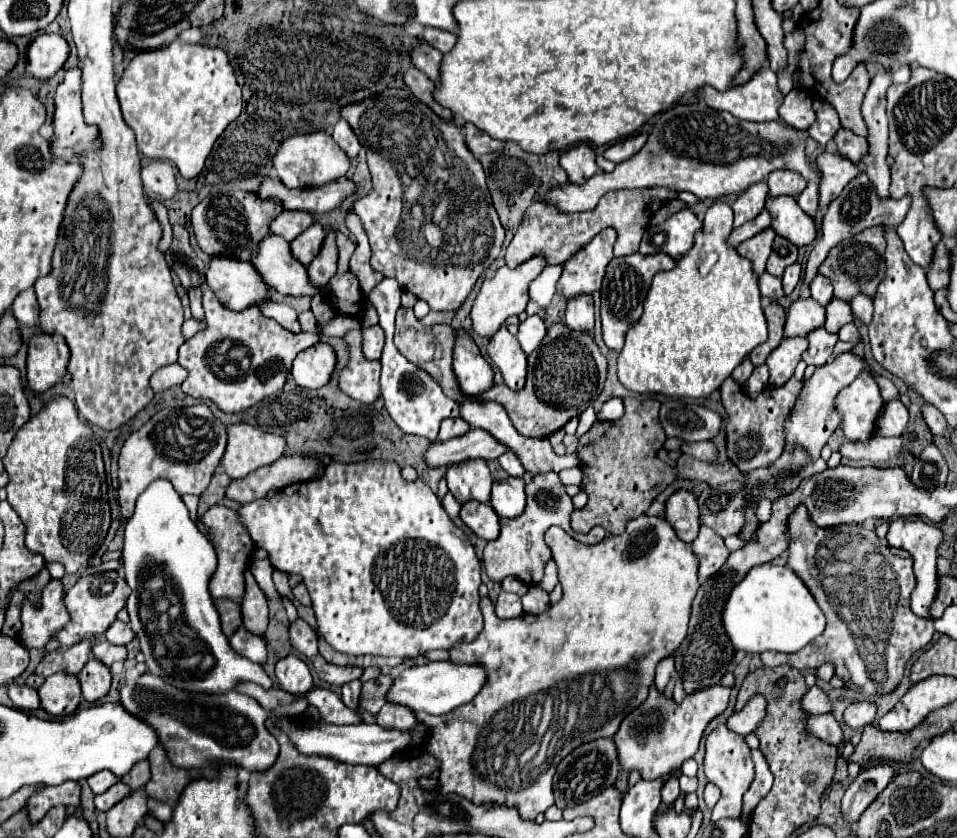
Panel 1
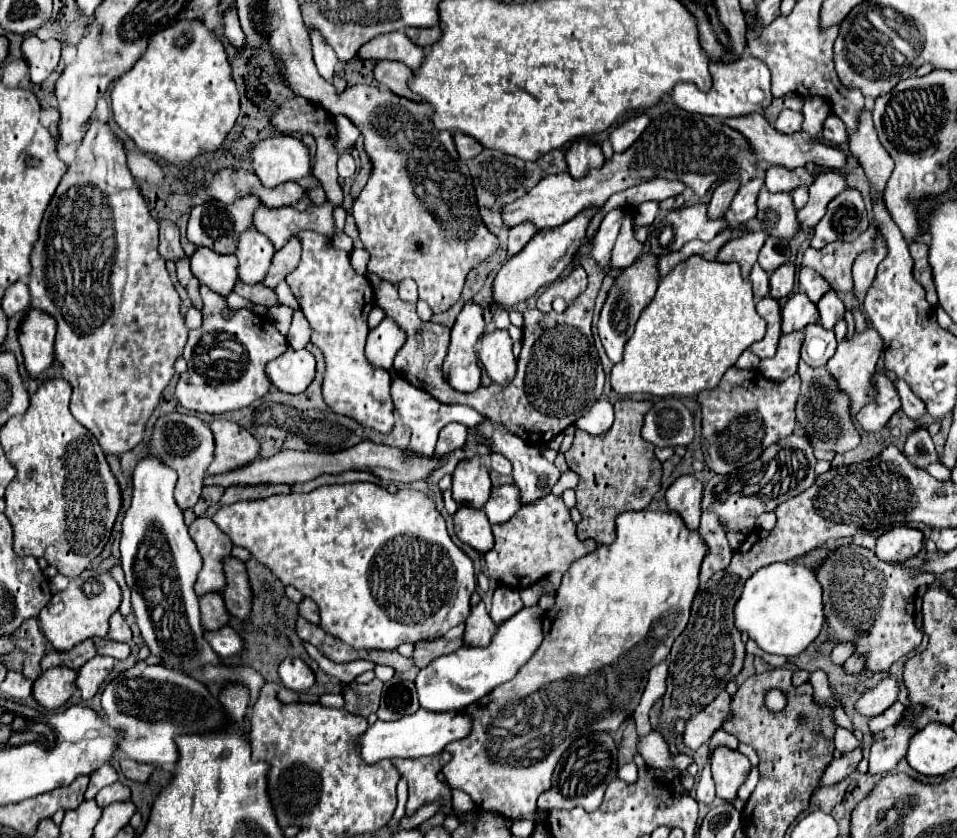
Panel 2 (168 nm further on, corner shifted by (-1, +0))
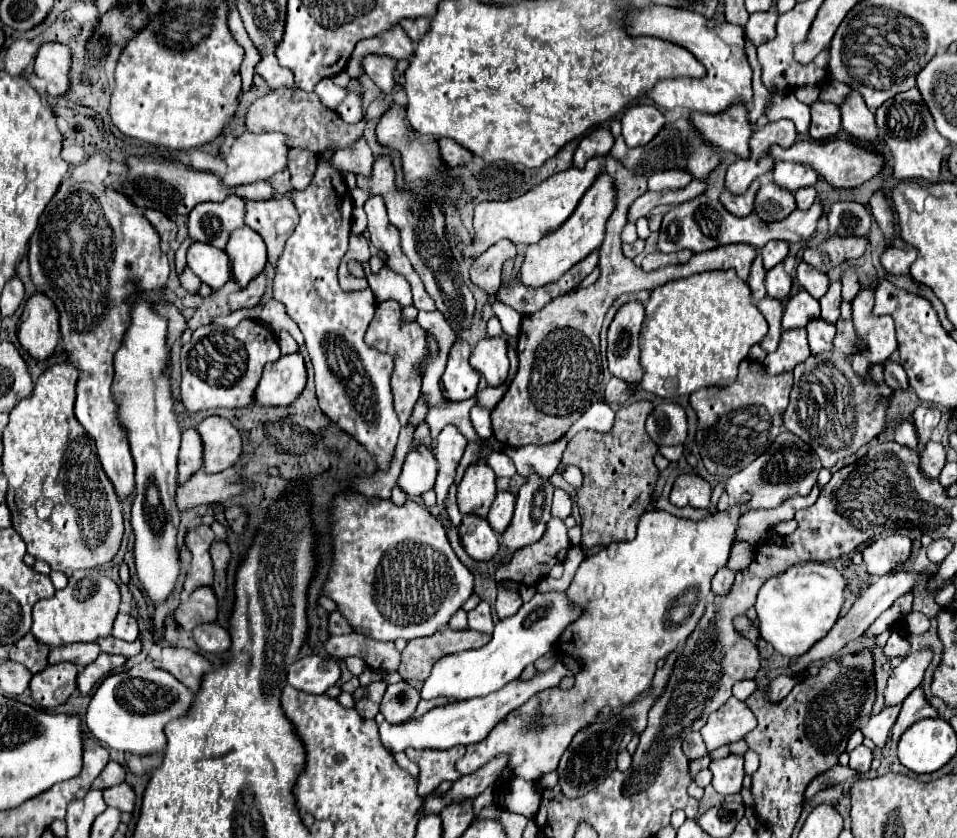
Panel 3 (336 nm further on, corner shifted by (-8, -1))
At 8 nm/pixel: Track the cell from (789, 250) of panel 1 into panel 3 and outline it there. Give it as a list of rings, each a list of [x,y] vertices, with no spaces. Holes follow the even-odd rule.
[[[770,241],[762,249],[762,259],[764,259],[764,269],[772,269],[774,265],[782,263],[788,255],[788,243],[784,241]]]

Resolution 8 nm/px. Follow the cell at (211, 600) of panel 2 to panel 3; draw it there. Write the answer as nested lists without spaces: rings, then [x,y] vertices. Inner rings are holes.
[[[198,587],[188,601],[178,605],[176,623],[188,631],[192,631],[200,623],[216,621],[216,597],[210,587]]]

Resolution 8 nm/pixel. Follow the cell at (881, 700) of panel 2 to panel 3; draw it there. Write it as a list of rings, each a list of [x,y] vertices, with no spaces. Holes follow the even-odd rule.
[[[932,649],[908,653],[888,679],[888,687],[884,691],[886,705],[900,705],[900,701],[904,701],[904,697],[908,697],[908,693],[912,693],[912,689],[916,689],[922,683],[924,671],[930,665],[930,661]]]

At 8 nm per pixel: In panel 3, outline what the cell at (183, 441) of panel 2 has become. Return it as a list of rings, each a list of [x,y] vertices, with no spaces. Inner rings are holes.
[[[186,429],[182,433],[182,445],[178,455],[178,483],[184,483],[200,467],[202,467],[200,435],[194,429]]]

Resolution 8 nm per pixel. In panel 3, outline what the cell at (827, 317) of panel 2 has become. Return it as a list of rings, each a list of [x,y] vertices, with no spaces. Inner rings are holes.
[[[832,283],[828,293],[820,299],[820,317],[828,323],[836,323],[836,319],[840,317],[840,303],[842,303],[842,295],[840,295],[840,283]]]

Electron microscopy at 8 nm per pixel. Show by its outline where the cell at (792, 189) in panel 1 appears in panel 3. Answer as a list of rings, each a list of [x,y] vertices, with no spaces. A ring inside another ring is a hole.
[[[776,161],[772,169],[772,181],[788,191],[796,191],[802,187],[812,187],[818,181],[818,173],[810,165]]]

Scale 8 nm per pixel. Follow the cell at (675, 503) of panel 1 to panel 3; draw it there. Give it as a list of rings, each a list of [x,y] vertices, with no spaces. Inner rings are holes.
[[[694,471],[690,473],[682,473],[674,485],[672,485],[672,493],[670,493],[670,501],[676,507],[696,507],[696,509],[708,509],[710,505],[710,483],[706,479],[702,479],[700,475],[696,475]]]

